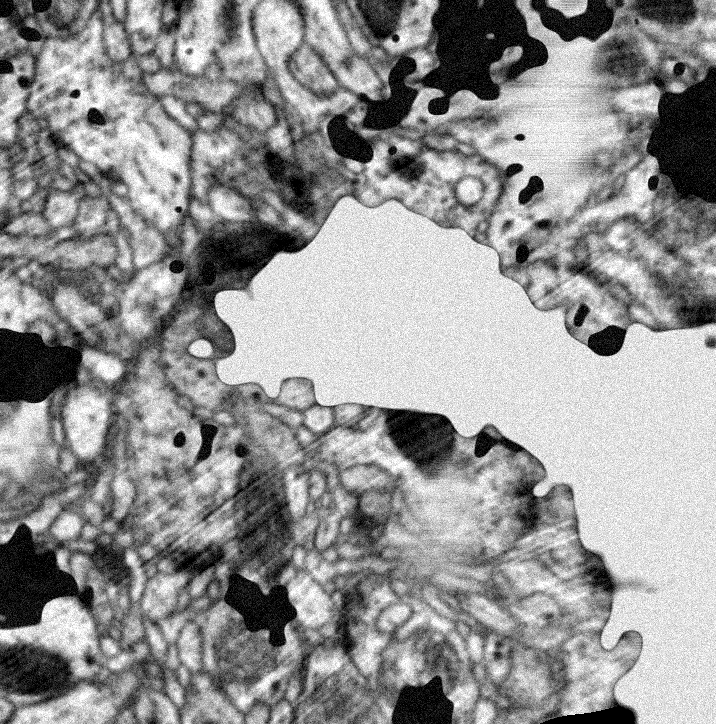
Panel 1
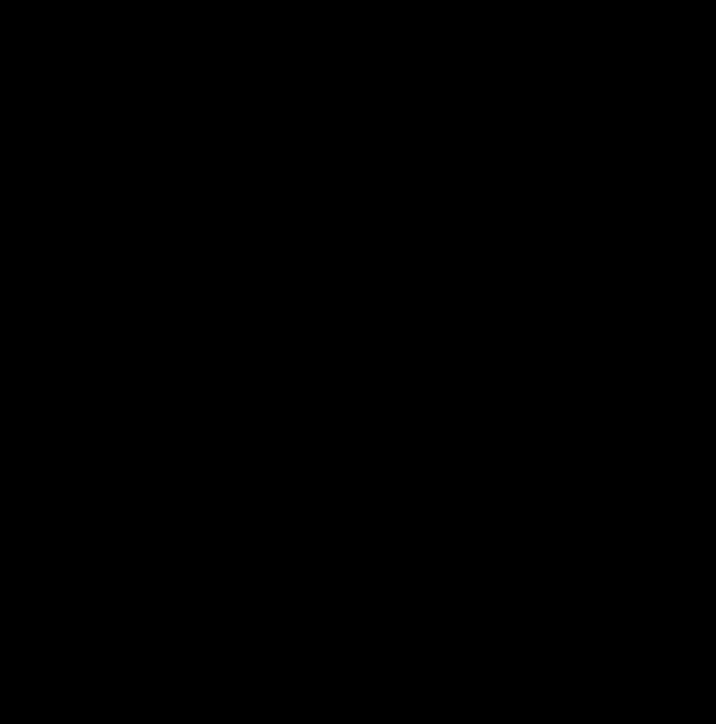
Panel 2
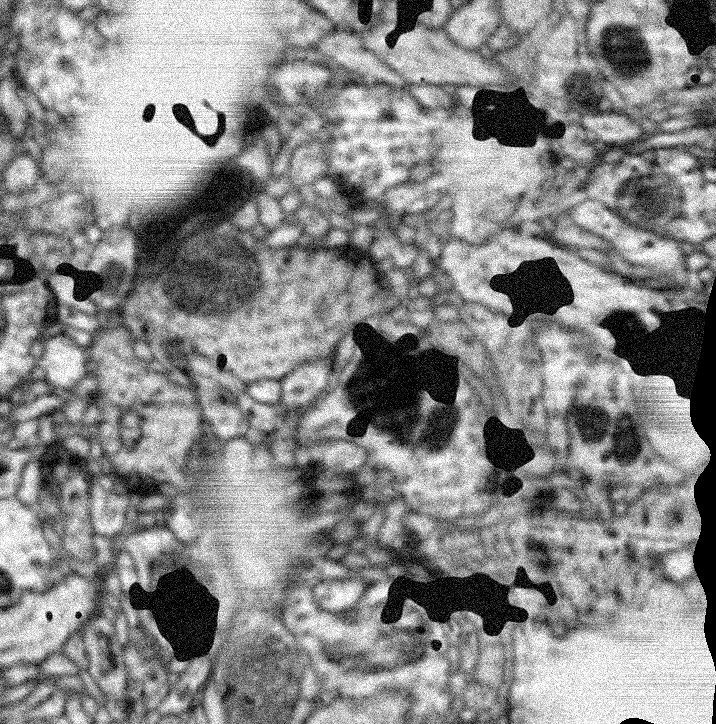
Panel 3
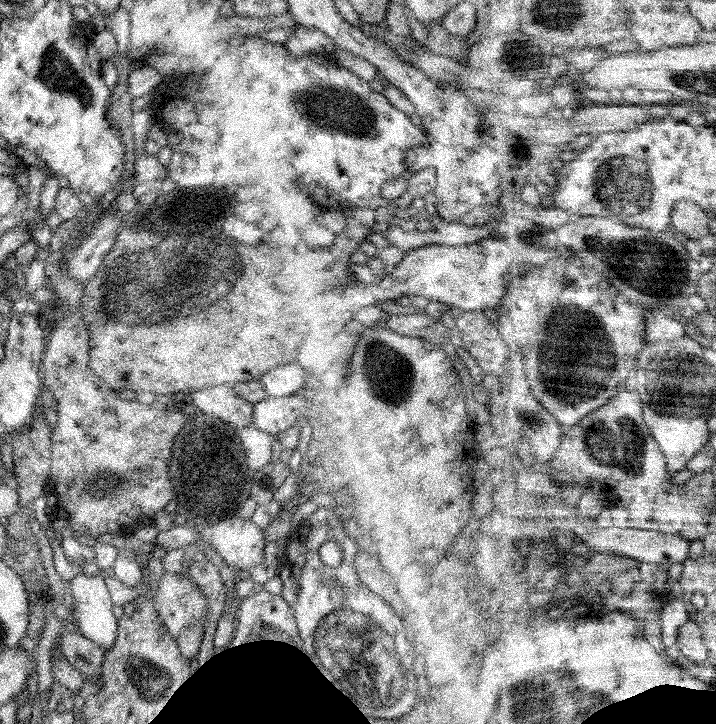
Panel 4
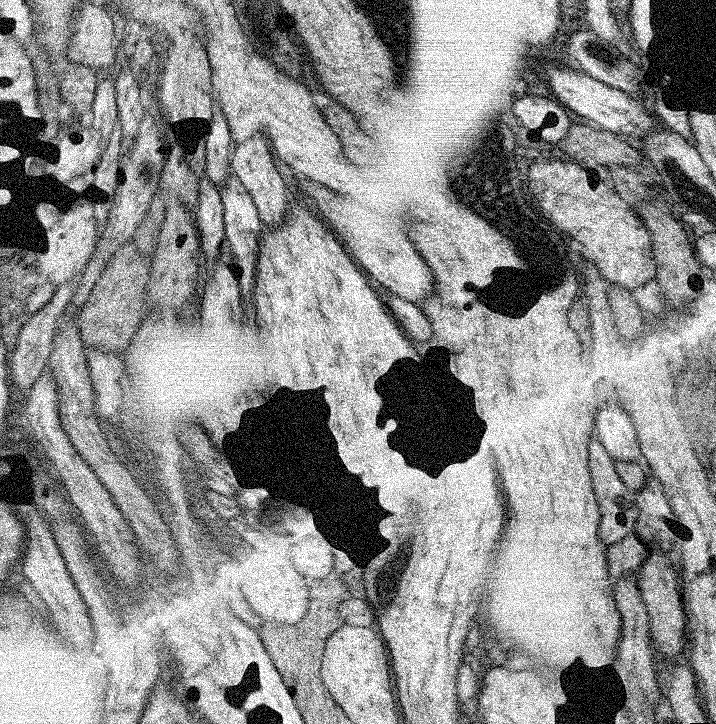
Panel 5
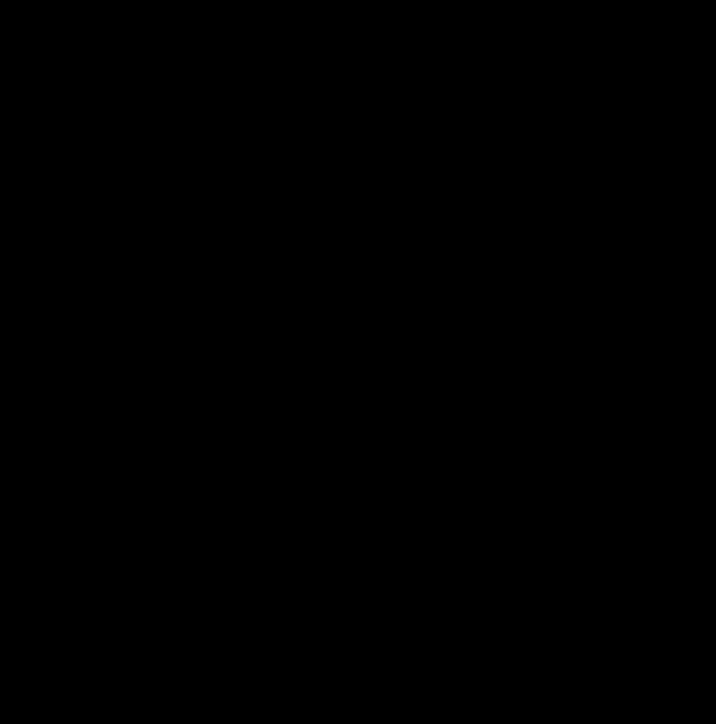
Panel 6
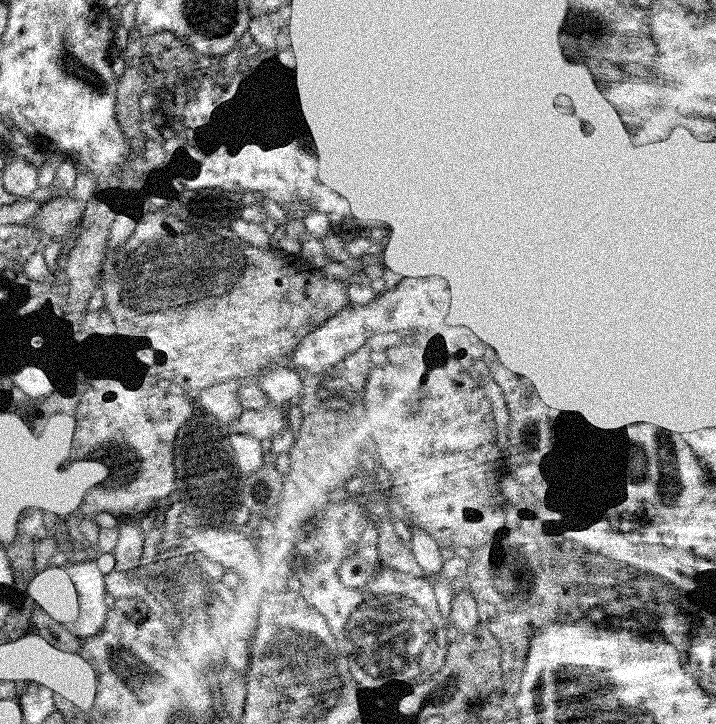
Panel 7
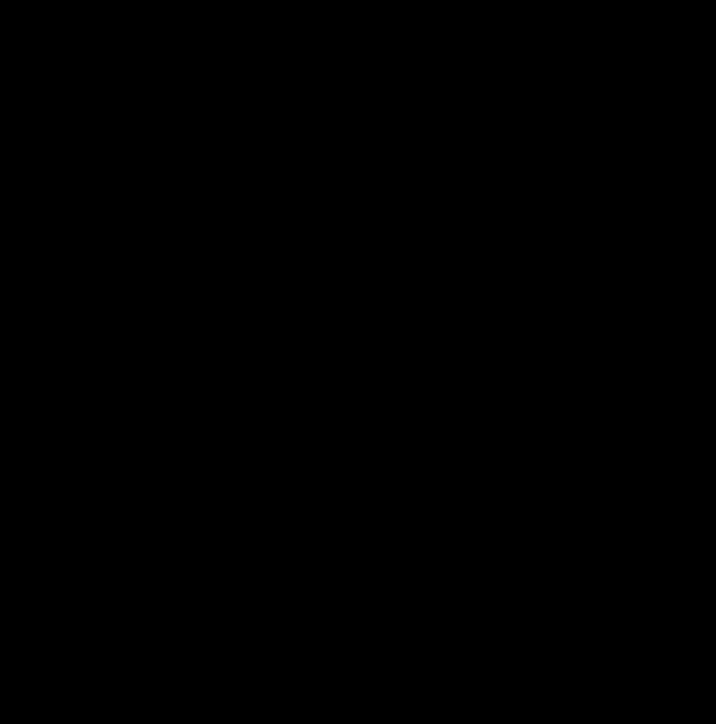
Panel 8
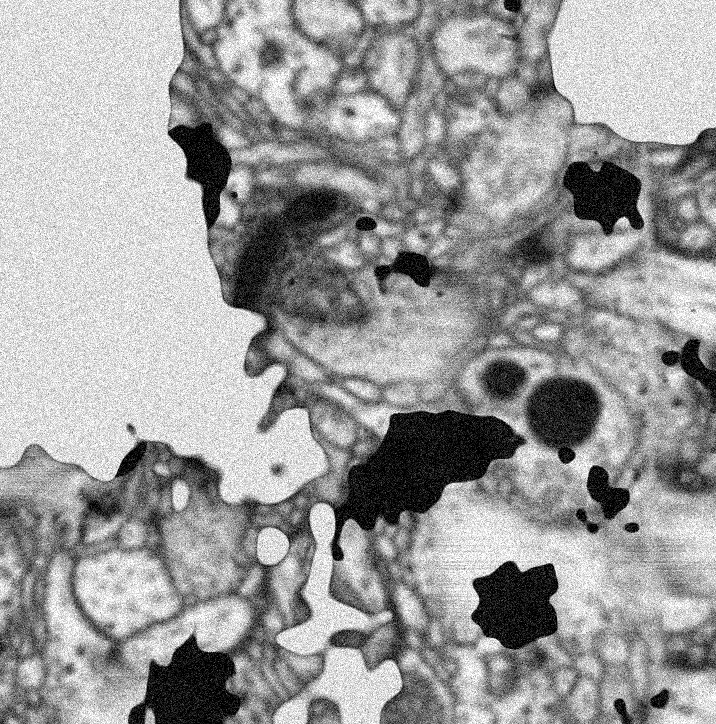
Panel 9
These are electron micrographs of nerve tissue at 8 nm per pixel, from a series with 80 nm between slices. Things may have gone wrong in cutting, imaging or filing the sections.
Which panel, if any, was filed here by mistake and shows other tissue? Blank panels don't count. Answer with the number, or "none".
5

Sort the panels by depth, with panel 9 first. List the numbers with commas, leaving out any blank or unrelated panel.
9, 3, 1, 4, 7

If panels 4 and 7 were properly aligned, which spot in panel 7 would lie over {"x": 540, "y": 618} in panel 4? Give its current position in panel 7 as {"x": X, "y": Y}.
{"x": 580, "y": 619}

